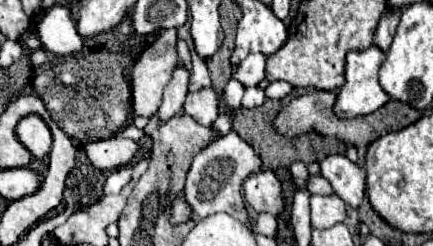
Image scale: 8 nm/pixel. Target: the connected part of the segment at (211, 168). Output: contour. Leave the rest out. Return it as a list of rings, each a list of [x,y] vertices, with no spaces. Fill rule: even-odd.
[[[228,132],[226,136],[216,138],[210,146],[206,146],[194,156],[186,176],[184,196],[190,202],[192,210],[198,214],[198,218],[206,218],[216,212],[226,212],[236,220],[246,222],[248,214],[242,200],[242,182],[252,172],[258,172],[260,166],[262,160],[256,156],[256,152],[236,132]]]

